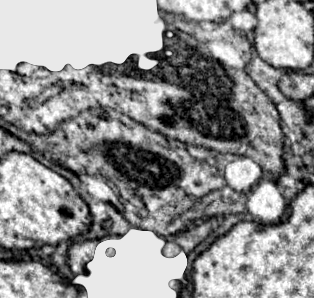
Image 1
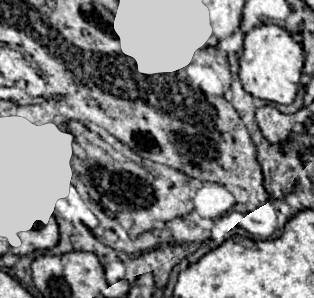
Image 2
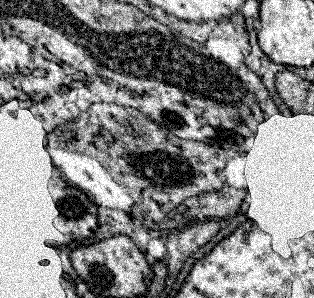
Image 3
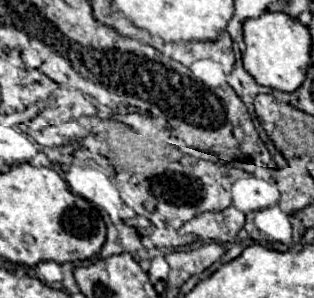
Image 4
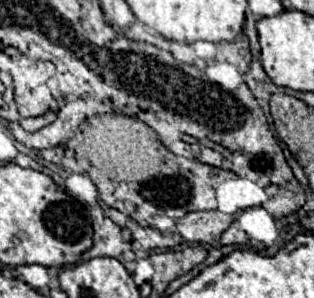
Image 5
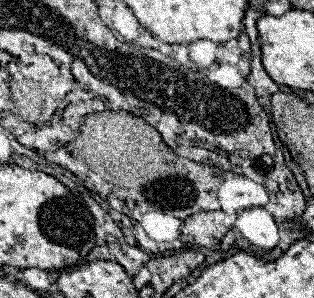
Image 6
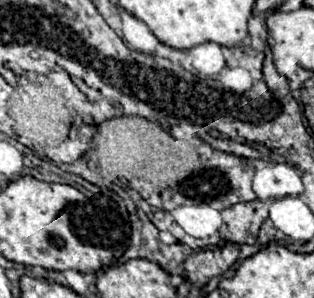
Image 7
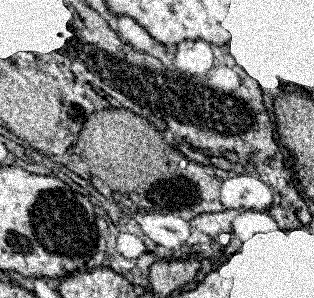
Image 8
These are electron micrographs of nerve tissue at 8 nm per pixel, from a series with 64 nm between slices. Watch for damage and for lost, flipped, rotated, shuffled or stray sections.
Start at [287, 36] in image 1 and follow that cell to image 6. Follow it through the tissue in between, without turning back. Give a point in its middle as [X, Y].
[298, 49]

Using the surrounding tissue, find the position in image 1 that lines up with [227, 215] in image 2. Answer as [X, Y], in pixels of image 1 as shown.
[259, 187]

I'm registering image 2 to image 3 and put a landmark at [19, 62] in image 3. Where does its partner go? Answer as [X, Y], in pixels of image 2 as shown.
[0, 71]

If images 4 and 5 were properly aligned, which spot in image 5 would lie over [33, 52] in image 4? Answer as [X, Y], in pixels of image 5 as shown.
[48, 52]

